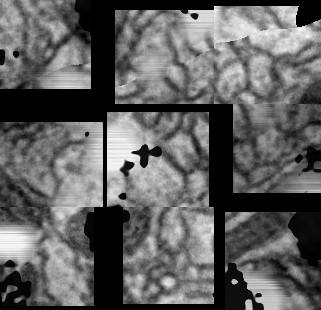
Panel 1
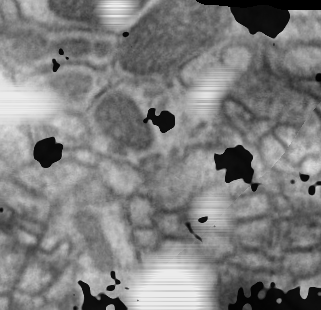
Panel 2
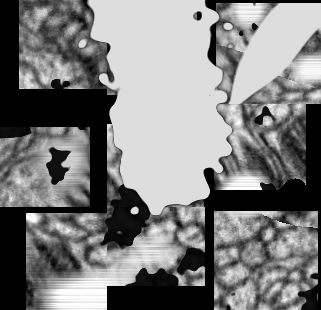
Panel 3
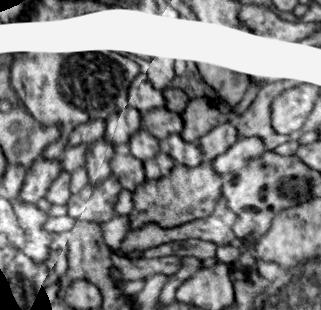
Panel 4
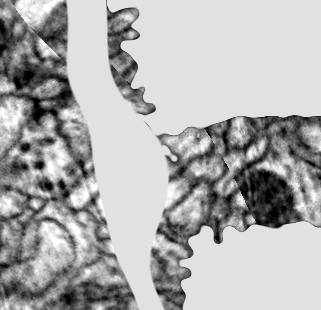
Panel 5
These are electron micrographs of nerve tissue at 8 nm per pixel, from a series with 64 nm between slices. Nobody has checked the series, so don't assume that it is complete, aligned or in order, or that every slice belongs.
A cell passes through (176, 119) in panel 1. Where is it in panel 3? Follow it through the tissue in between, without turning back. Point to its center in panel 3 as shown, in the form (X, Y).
(254, 254)

